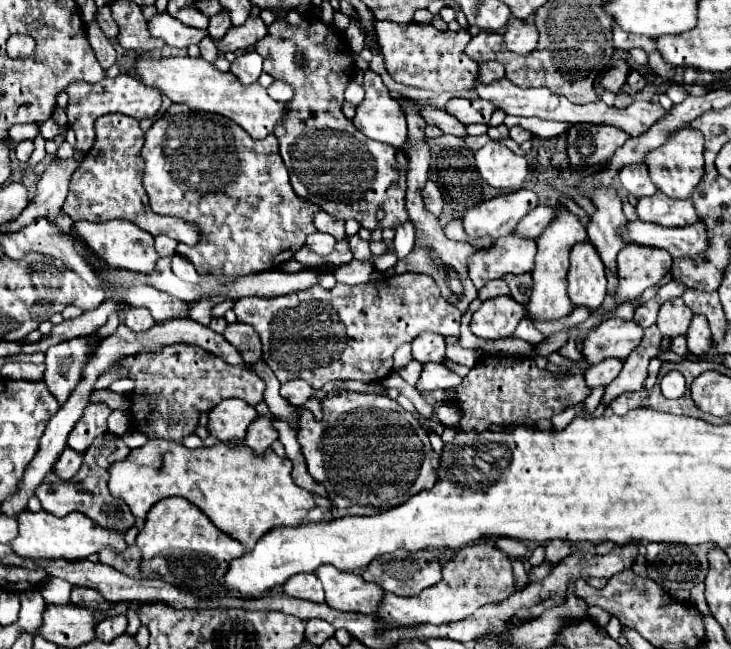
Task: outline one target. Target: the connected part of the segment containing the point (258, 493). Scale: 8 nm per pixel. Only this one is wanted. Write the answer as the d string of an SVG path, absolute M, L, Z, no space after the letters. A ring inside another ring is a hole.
M148 441L146 445L132 449L130 455L118 463L112 463L110 467L110 479L108 487L114 497L120 497L126 501L130 511L144 519L148 509L164 499L164 497L184 497L196 507L200 507L202 513L212 519L212 523L228 533L230 537L238 539L246 549L250 551L256 541L268 533L272 527L278 525L298 525L298 523L310 523L310 521L330 521L332 517L332 503L316 493L310 493L298 485L294 485L292 477L292 463L286 457L278 457L272 453L252 453L242 441L230 441L230 443L218 443L212 449L200 447L200 449L186 449L184 445L176 441Z

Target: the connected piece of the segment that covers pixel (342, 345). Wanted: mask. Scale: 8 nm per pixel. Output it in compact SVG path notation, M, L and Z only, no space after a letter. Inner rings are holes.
M414 271L364 285L336 283L336 287L330 291L314 285L310 289L278 297L244 297L234 303L232 311L240 323L254 327L254 331L260 335L264 361L280 379L280 383L302 377L314 389L322 389L324 383L332 379L360 379L366 383L376 383L392 373L392 355L402 343L412 341L422 331L436 331L444 337L458 335L462 315L440 295L440 289L432 277Z

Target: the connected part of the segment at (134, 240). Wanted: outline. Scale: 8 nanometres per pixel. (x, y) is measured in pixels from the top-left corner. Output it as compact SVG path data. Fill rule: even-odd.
M112 219L106 223L90 223L90 221L76 221L72 225L72 233L76 233L88 247L92 247L108 267L114 269L128 269L136 273L150 273L156 267L158 253L154 249L154 237L148 231L142 231L140 227L132 225L130 221Z

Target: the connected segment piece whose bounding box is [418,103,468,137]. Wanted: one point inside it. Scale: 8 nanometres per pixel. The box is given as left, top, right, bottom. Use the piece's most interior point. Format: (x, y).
(439, 117)

